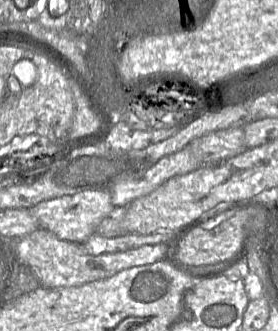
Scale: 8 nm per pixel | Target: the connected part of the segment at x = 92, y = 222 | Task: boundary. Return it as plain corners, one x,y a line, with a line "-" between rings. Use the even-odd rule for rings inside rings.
90,189
42,201
29,208
29,211
37,218
40,228
53,233
61,240
83,244
95,234
98,225
114,208
116,207
112,203
109,189

